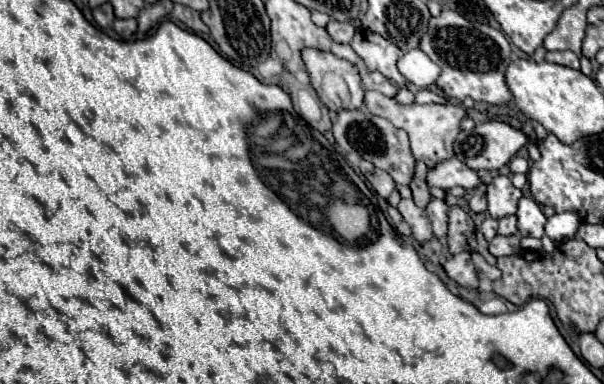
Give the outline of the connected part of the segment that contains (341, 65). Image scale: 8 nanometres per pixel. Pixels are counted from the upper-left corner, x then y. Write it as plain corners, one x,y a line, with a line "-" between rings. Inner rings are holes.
304,50
302,58
314,90
330,110
364,108
362,78
352,62
320,50

